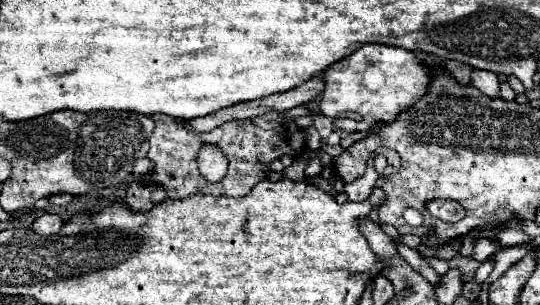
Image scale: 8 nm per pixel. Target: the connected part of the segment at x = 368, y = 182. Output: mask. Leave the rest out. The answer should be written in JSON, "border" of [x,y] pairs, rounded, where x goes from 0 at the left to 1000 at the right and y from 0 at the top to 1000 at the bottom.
{"border":[[[693,521],[681,528],[681,554],[678,554],[678,574],[652,593],[652,600],[641,600],[641,633],[644,633],[644,656],[652,662],[672,662],[685,646],[689,620],[693,620],[693,600],[700,580],[707,574],[719,574],[719,554],[711,567],[700,567],[696,548],[693,548]]]}

